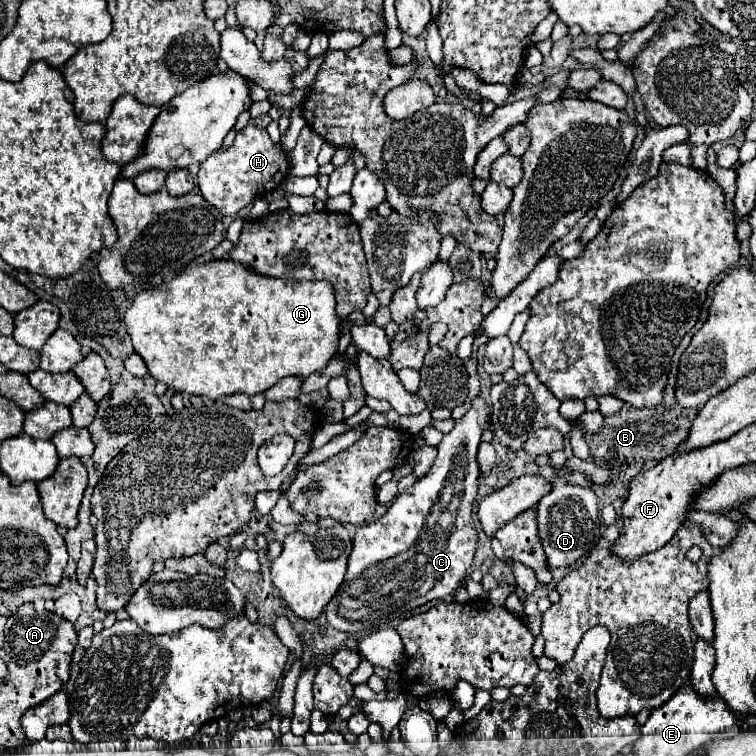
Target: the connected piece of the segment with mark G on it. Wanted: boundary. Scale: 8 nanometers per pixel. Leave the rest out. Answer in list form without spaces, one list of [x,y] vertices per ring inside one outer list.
[[[221,259],[221,261],[209,261],[209,263],[193,263],[181,275],[171,279],[169,283],[163,283],[163,285],[159,285],[155,289],[141,291],[135,297],[133,305],[125,313],[125,325],[127,325],[127,333],[129,333],[131,341],[133,341],[135,353],[141,355],[141,359],[149,367],[149,373],[157,381],[165,383],[169,389],[173,389],[177,393],[189,393],[189,395],[199,395],[199,397],[209,395],[213,401],[219,401],[219,399],[223,399],[227,395],[235,395],[235,393],[257,395],[257,393],[263,393],[269,387],[273,387],[283,377],[293,375],[293,377],[305,379],[313,371],[325,369],[325,365],[337,353],[341,319],[337,317],[337,311],[335,311],[335,295],[333,295],[333,287],[329,285],[329,281],[273,279],[273,277],[265,277],[265,275],[255,275],[255,273],[251,273],[249,267],[245,267],[241,263],[235,263],[231,259]]]

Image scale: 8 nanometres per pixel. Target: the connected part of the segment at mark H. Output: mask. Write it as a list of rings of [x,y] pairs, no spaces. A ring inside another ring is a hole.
[[[247,125],[237,131],[237,137],[229,149],[219,149],[211,153],[199,169],[197,183],[201,195],[221,213],[221,215],[237,215],[257,197],[277,189],[283,179],[289,175],[289,159],[281,145],[273,143],[263,127]]]

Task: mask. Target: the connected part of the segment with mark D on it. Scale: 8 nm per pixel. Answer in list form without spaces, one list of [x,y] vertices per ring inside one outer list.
[[[557,479],[553,483],[551,493],[547,493],[539,501],[537,521],[539,521],[539,537],[545,543],[549,567],[569,567],[577,563],[581,557],[589,555],[589,551],[601,539],[601,519],[595,493],[587,487],[569,485],[563,479]]]

